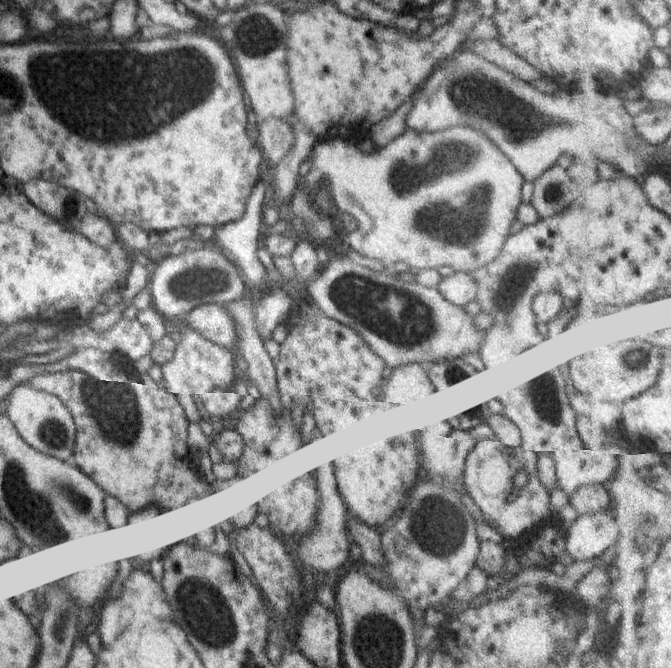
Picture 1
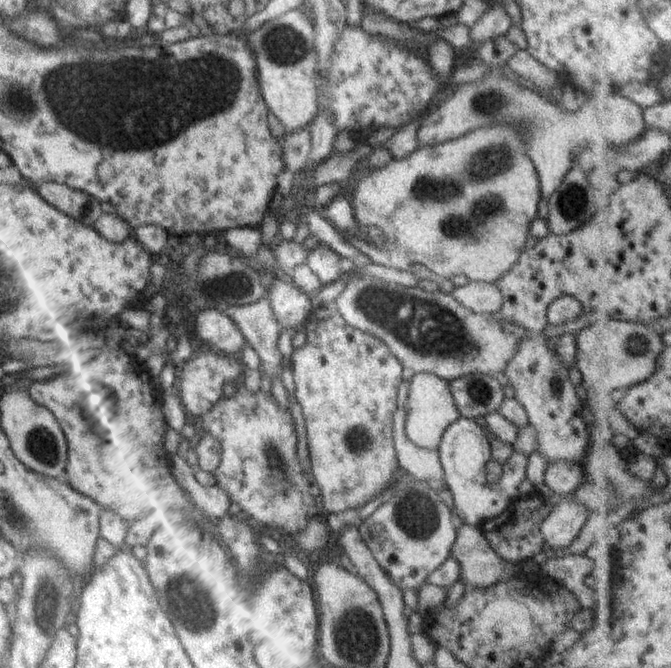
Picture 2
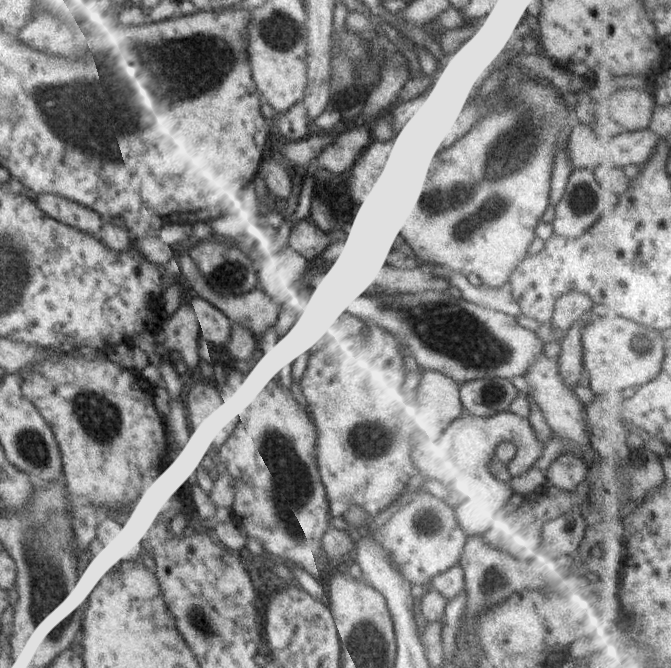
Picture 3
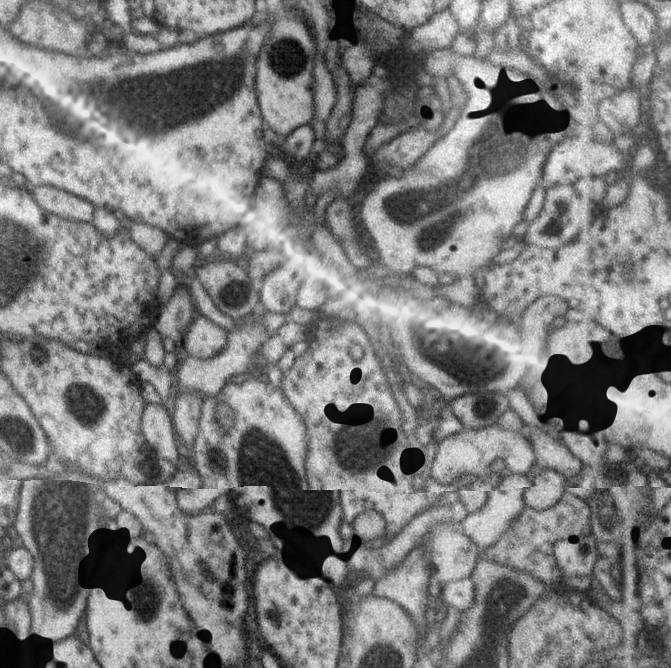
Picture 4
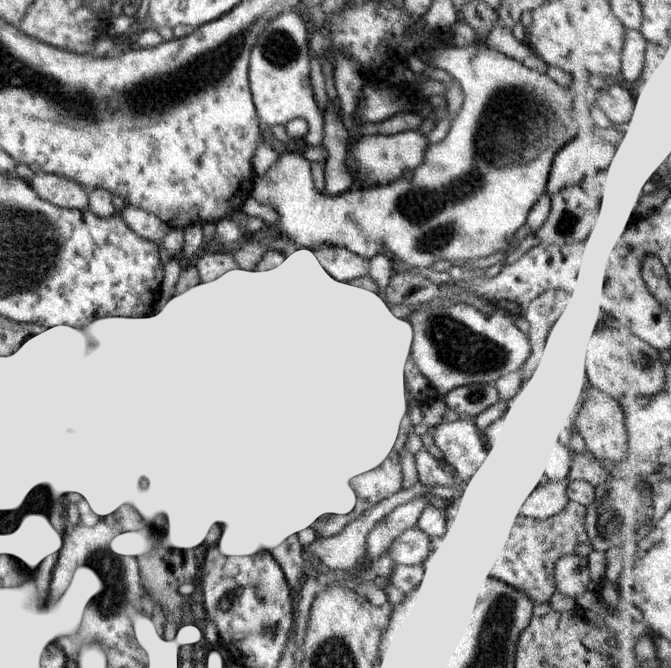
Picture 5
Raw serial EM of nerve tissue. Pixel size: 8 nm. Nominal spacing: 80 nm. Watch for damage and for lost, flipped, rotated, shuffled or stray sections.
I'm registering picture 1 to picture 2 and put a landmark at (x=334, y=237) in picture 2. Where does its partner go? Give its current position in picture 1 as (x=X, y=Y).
(x=319, y=229)

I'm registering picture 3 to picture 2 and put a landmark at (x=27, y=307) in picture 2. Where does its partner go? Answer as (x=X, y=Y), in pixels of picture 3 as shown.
(x=17, y=312)

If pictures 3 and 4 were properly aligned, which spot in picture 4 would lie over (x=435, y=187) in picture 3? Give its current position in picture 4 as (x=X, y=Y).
(x=408, y=190)

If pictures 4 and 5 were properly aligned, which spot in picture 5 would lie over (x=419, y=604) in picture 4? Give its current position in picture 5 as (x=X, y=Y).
(x=372, y=588)

